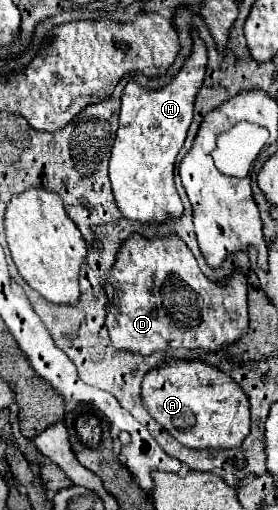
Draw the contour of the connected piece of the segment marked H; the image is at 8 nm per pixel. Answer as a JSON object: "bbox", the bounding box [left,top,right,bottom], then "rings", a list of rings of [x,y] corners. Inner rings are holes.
{"bbox":[110,35,206,225],"rings":[[[194,35],[194,51],[180,73],[162,89],[142,89],[128,83],[122,93],[120,127],[110,157],[110,181],[118,211],[128,221],[166,225],[182,215],[182,201],[174,187],[174,165],[192,123],[192,103],[204,79],[206,47]]]}

